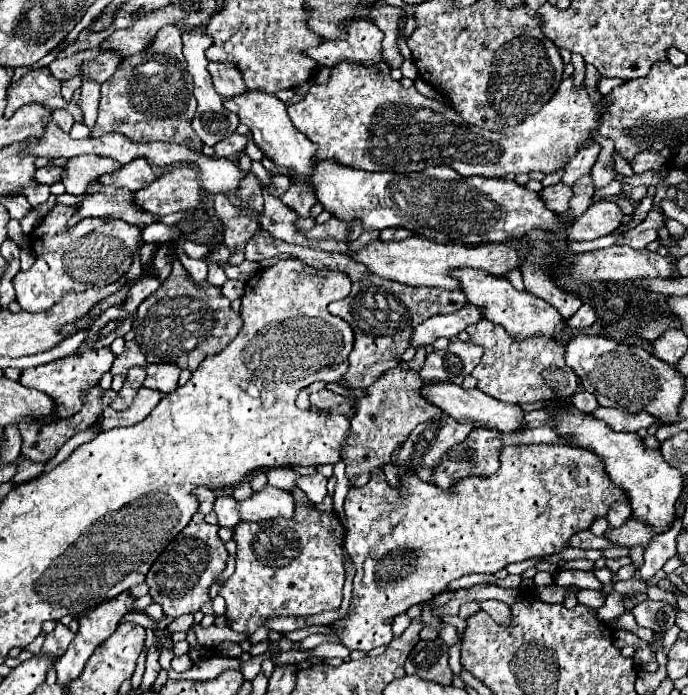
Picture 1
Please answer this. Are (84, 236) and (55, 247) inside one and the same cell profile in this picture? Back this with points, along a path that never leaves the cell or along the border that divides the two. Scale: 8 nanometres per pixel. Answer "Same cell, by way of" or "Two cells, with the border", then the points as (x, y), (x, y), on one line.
Same cell, by way of (85, 238)

